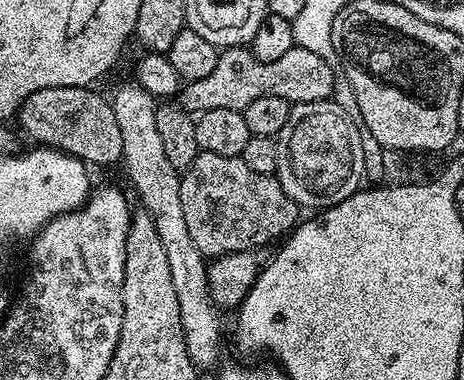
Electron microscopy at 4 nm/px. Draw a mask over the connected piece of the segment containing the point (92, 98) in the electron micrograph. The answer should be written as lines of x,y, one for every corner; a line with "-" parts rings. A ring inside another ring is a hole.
90,87
40,89
22,102
16,123
35,139
35,144
63,151
87,165
95,163
98,167
106,167
109,163
117,164
122,158
124,137
116,121
114,104

